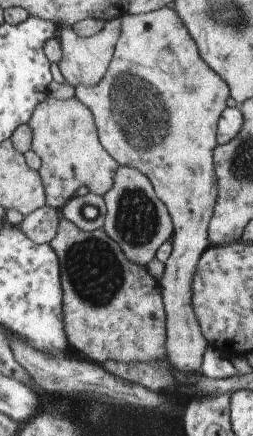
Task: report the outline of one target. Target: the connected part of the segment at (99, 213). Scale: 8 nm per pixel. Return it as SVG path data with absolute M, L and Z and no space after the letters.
M90 192L72 197L60 210L65 219L84 232L102 229L107 215L103 197Z

